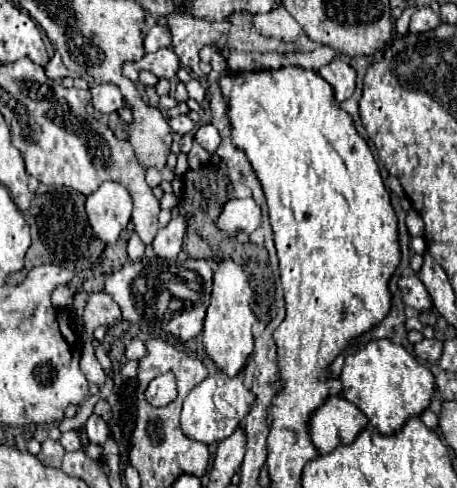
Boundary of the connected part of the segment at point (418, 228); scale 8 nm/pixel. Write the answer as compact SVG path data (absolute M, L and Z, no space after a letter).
M409 208L407 212L407 230L411 236L421 236L423 234L423 220L415 208Z

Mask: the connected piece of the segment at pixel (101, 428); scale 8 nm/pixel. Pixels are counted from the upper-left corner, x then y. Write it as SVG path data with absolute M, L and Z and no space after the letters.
M91 414L87 424L85 424L85 434L87 434L91 444L103 446L107 442L107 438L109 438L109 426L107 426L107 422L101 416Z

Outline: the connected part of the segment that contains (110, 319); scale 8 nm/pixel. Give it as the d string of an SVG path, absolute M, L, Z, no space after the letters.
M95 292L87 306L85 306L85 312L83 312L83 324L85 324L85 330L87 334L91 336L93 330L101 324L119 324L121 322L121 310L119 306L111 300L111 296L107 292Z

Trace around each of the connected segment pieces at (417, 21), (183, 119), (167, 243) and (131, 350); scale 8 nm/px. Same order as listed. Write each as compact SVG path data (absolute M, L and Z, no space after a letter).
M423 6L419 8L413 16L411 16L411 24L409 24L409 32L427 32L427 30L435 30L441 24L439 14L433 12L431 8Z
M179 114L179 116L175 116L175 118L169 118L169 126L171 126L171 130L173 132L177 132L177 134L187 134L187 132L191 132L193 130L193 122L191 122L191 118L187 116L187 114Z
M173 218L165 228L161 228L155 236L155 240L151 242L151 248L155 252L155 256L159 258L169 258L175 260L181 246L183 246L183 238L185 238L185 218Z
M133 340L129 346L127 346L127 358L129 360L141 360L145 354L147 354L147 348L145 348L145 344L141 342L141 340Z

